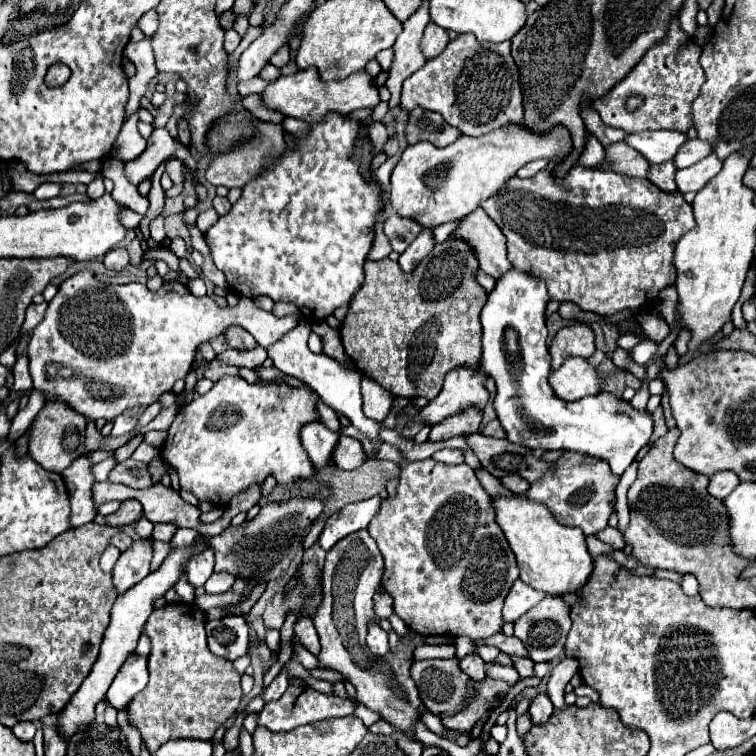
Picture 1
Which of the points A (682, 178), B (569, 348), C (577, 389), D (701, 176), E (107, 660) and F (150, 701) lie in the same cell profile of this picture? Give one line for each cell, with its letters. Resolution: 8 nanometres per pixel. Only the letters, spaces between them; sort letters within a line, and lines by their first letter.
A D
B
C
E
F

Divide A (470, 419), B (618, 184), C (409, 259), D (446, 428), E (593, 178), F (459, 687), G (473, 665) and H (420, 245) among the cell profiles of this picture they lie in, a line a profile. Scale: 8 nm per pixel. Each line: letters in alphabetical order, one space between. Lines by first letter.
A D
B E
C H
F
G

